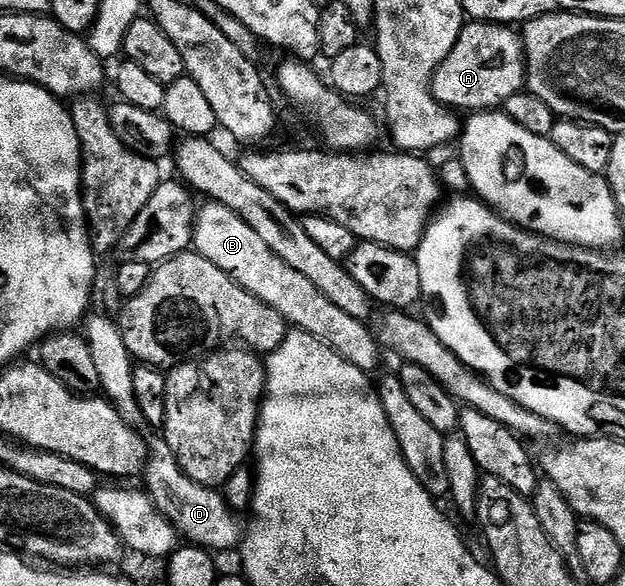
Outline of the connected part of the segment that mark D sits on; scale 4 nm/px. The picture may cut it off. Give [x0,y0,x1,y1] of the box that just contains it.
[143,437,246,553]

